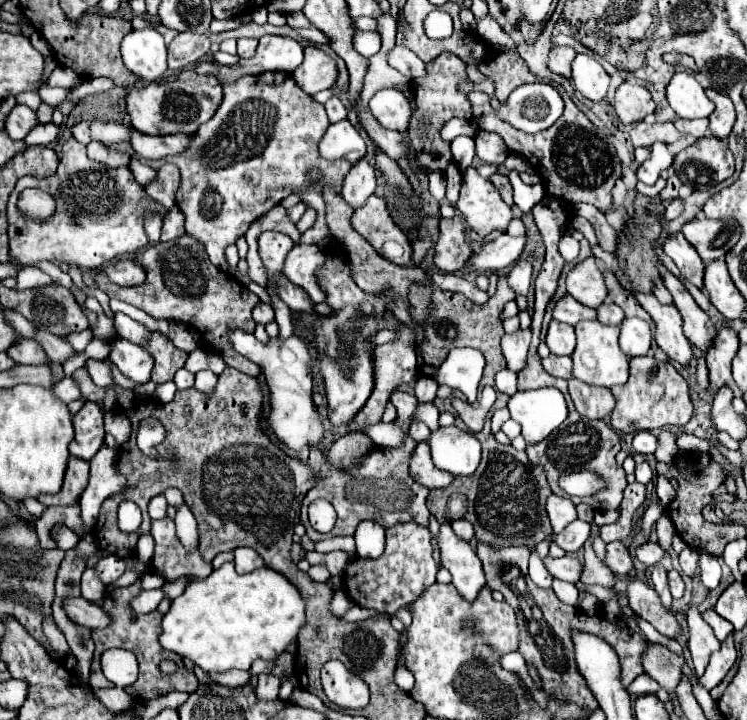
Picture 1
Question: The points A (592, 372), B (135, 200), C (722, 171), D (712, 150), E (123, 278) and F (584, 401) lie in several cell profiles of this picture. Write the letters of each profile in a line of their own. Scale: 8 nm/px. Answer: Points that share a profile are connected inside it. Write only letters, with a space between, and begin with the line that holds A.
A
B
C D
E
F

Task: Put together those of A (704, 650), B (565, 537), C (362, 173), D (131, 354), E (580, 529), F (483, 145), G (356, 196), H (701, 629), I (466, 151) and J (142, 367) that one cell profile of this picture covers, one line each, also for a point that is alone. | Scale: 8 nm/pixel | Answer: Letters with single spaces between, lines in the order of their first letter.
A H
B E
C G
D J
F
I

